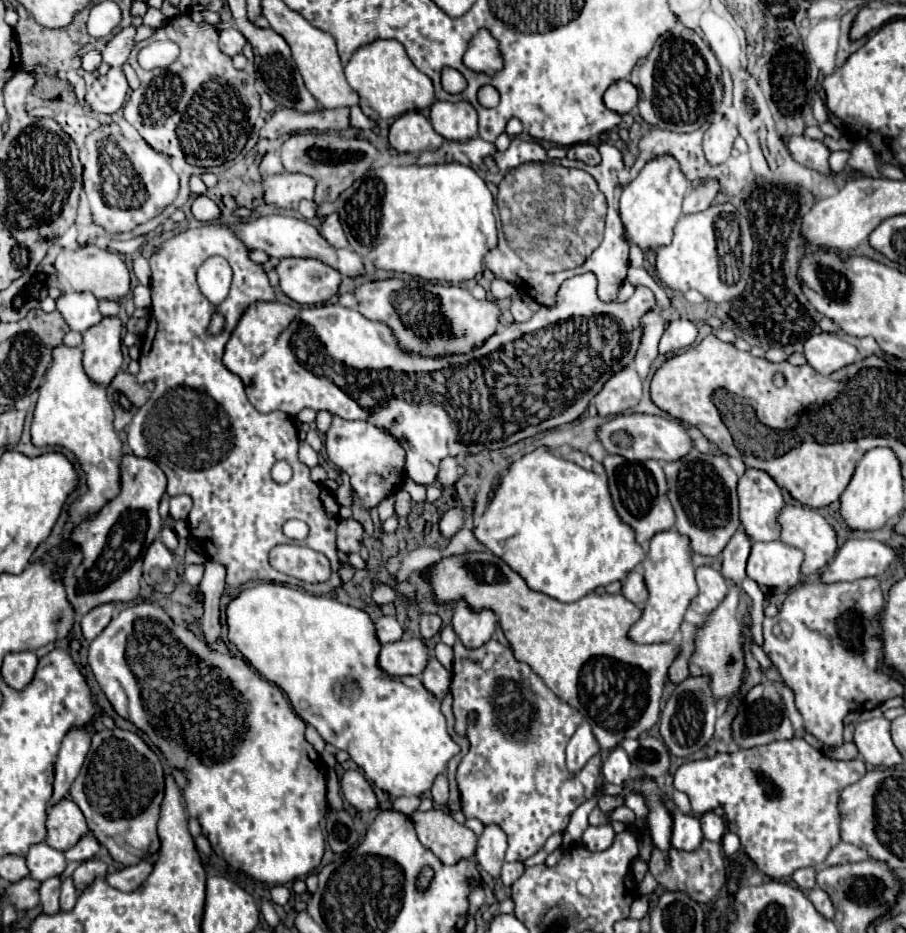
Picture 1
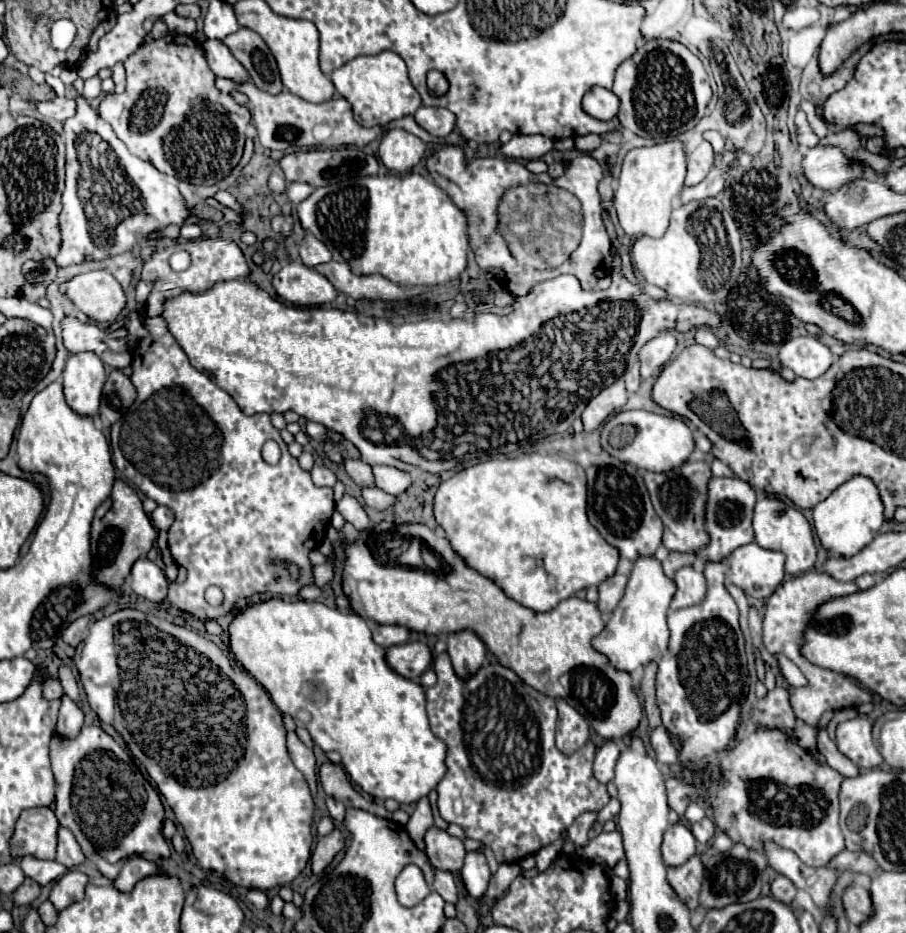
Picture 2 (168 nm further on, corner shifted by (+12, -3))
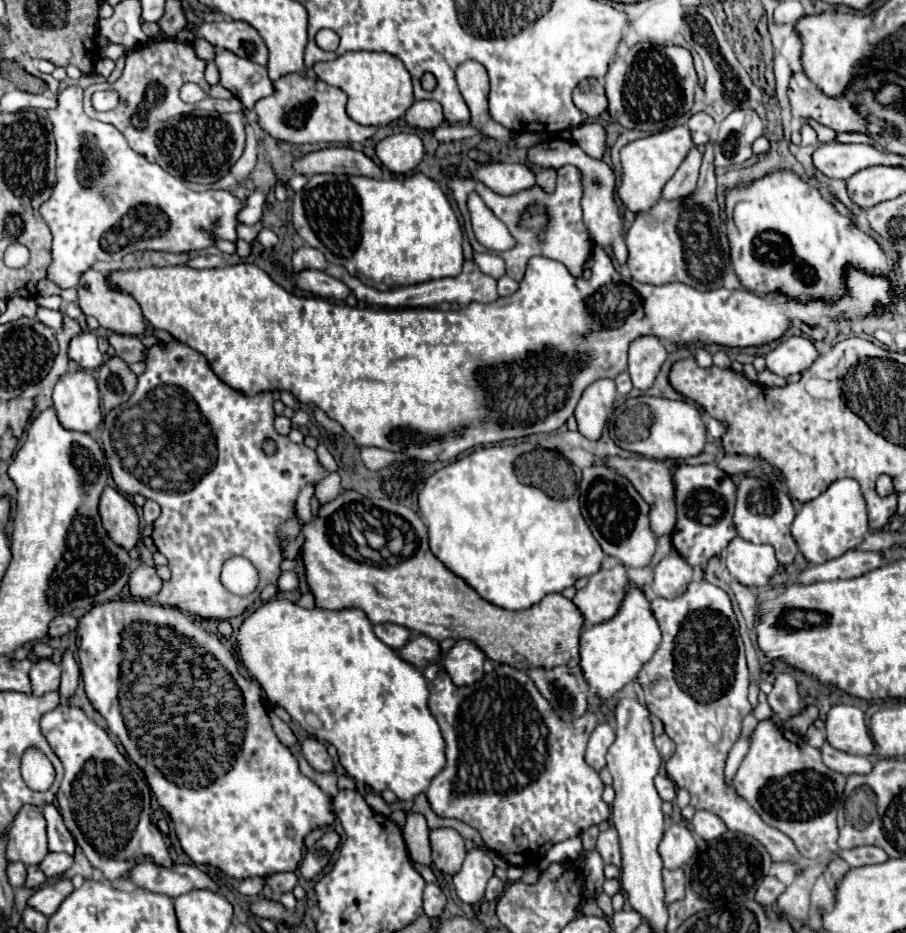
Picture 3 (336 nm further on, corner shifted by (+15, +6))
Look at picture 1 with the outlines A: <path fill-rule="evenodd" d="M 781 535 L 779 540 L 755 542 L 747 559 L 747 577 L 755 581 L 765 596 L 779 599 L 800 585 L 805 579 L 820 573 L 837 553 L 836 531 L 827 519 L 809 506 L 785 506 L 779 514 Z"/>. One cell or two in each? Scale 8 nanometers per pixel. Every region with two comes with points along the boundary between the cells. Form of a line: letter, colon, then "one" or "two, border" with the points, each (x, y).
A: two, border (780, 539), (788, 545), (798, 547), (802, 551), (803, 559), (800, 572), (803, 578)

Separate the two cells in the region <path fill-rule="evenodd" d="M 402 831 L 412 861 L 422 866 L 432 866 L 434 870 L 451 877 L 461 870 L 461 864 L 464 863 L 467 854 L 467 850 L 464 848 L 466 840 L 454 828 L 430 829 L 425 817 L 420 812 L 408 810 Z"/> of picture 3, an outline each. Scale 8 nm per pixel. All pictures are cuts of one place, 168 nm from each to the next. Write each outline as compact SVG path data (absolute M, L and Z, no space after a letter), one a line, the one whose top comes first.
M408 810L402 827L404 841L410 859L422 866L432 866L431 845L429 842L428 823L420 812Z
M454 828L431 829L429 842L434 870L451 877L457 874L467 854L465 841Z

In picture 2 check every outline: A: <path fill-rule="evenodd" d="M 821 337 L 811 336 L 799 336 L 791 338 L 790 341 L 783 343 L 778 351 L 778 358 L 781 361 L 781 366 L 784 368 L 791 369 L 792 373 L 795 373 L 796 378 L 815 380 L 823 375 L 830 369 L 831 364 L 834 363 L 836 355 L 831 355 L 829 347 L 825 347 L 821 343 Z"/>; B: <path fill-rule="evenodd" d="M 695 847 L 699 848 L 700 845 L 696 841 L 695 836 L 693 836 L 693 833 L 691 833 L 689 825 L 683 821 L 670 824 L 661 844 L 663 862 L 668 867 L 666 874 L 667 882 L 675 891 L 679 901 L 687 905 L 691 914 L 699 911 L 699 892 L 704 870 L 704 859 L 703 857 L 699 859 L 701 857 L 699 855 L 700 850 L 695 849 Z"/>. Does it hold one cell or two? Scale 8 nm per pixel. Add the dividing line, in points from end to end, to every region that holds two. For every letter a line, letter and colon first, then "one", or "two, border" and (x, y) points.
A: one
B: two, border (698, 854), (694, 854), (678, 866), (670, 866), (668, 868)

